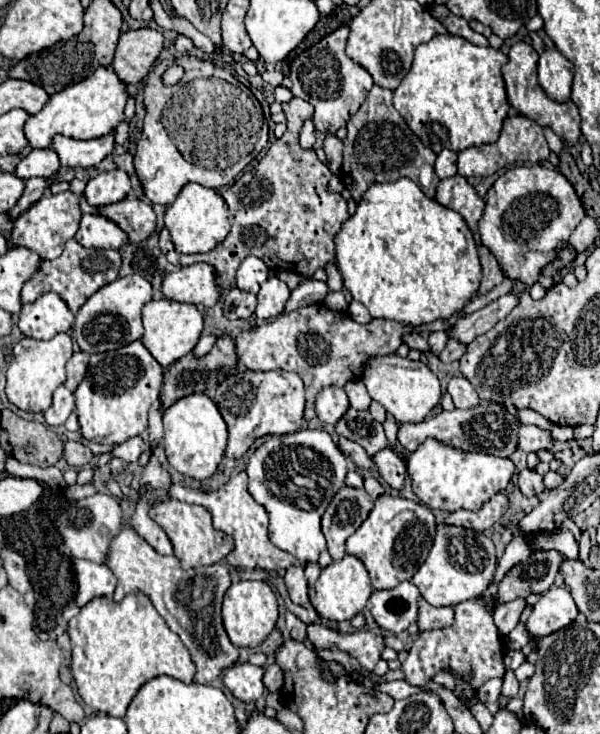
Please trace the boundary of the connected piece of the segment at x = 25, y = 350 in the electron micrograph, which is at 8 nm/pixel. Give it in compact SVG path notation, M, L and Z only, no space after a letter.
M57 334L51 340L23 338L13 346L13 360L7 368L7 388L5 394L11 404L27 412L45 412L51 406L51 396L57 386L65 382L65 364L71 358L71 338L69 334Z

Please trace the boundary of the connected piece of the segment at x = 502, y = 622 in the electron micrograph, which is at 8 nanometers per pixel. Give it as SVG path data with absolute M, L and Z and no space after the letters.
M513 600L513 602L507 602L505 606L497 606L493 610L493 620L495 620L495 626L499 630L499 636L505 638L517 624L519 624L519 616L525 608L525 600Z

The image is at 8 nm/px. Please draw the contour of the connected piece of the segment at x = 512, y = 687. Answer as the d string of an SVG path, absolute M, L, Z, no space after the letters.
M507 670L503 677L503 696L512 698L519 690L519 682L513 670Z

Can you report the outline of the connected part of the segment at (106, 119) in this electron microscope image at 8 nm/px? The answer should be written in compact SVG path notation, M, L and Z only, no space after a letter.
M97 68L89 78L53 94L41 112L29 116L23 128L27 144L33 150L51 148L53 136L59 132L75 140L91 140L91 138L105 136L123 120L123 108L125 108L127 98L129 96L125 92L125 86L117 80L113 70Z

